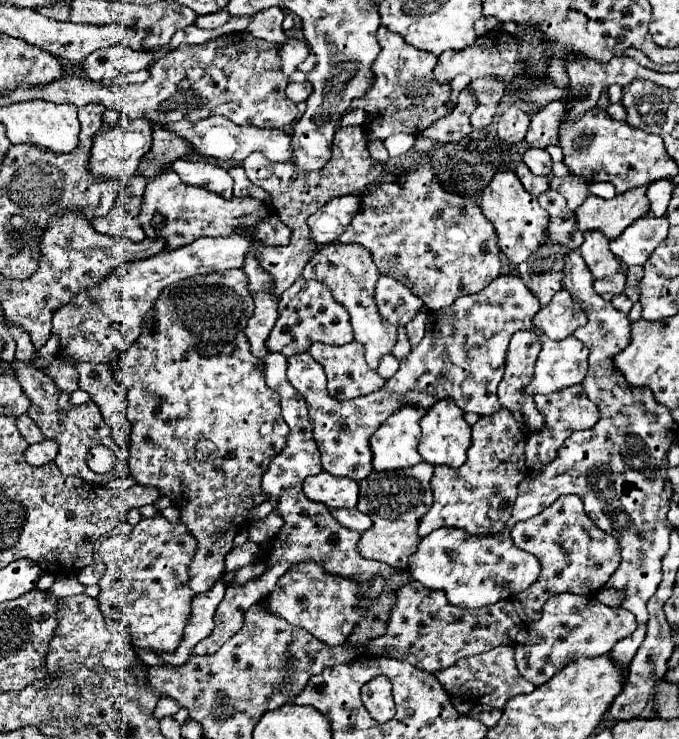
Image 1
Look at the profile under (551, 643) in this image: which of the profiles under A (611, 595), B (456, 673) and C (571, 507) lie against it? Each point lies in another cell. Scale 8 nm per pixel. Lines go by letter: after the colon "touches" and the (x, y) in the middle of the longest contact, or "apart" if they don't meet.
A: touches (604, 603)
B: touches (522, 675)
C: touches (554, 595)

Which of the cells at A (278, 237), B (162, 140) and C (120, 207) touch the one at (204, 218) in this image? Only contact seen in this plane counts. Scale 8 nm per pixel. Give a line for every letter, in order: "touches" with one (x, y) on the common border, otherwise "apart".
A: touches (259, 221)
B: touches (158, 175)
C: touches (140, 210)

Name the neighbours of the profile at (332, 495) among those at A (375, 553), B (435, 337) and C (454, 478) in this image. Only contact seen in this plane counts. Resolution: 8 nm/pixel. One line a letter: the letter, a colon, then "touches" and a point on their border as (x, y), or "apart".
A: touches (358, 494)
B: touches (340, 476)
C: apart

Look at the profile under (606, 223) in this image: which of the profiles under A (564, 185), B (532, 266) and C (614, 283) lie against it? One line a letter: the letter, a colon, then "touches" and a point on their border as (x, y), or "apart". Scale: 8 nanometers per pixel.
A: touches (582, 203)
B: touches (576, 223)
C: apart

